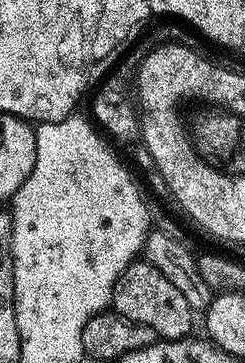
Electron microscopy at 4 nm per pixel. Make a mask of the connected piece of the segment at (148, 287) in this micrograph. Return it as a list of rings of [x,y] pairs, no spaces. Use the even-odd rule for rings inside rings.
[[[139,258],[129,264],[120,274],[120,278],[114,287],[113,311],[118,315],[136,322],[140,326],[149,326],[156,330],[159,338],[164,340],[180,340],[191,335],[190,327],[194,324],[195,309],[188,306],[184,294],[156,270],[156,266],[146,263],[145,259]]]

